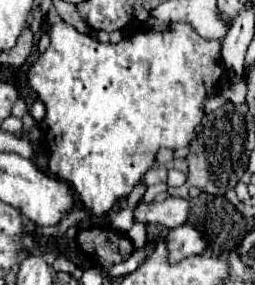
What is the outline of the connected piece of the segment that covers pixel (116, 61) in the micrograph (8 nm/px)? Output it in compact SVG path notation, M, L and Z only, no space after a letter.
M58 21L56 25L50 27L50 47L48 51L30 67L28 71L28 83L32 87L34 93L38 93L38 97L44 101L46 105L46 123L52 131L52 155L50 155L50 171L72 185L78 201L90 209L96 215L108 213L120 199L128 197L130 191L140 183L140 179L144 177L144 173L152 167L154 163L154 155L158 149L168 147L168 149L180 149L186 147L192 141L194 129L196 125L202 121L204 117L204 101L208 97L212 97L214 93L220 91L222 83L224 83L224 65L222 65L222 41L220 39L202 39L194 27L190 23L170 23L166 31L140 31L128 39L122 39L120 43L112 45L112 43L100 43L96 39L92 39L86 33L76 31L72 25Z

